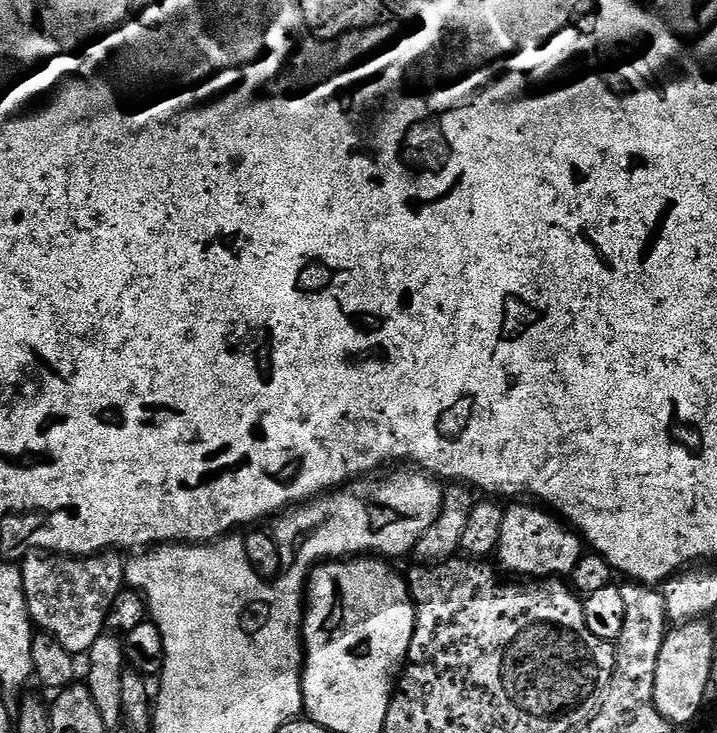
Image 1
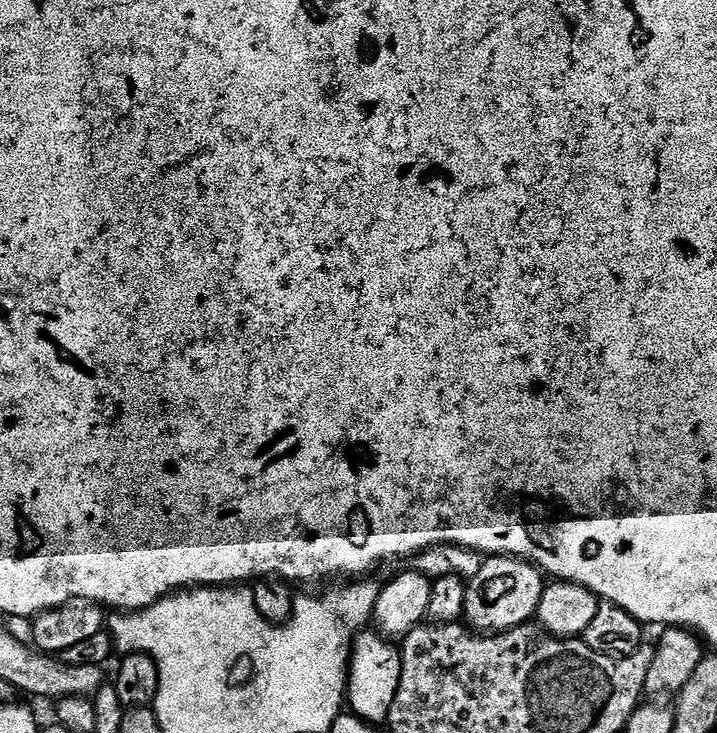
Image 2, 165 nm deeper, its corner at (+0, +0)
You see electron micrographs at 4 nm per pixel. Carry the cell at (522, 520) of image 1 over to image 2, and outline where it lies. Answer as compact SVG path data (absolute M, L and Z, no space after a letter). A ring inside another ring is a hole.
M489 556L476 577L467 581L463 619L480 634L511 632L535 617L545 587L544 573L527 560L519 560L517 556Z

